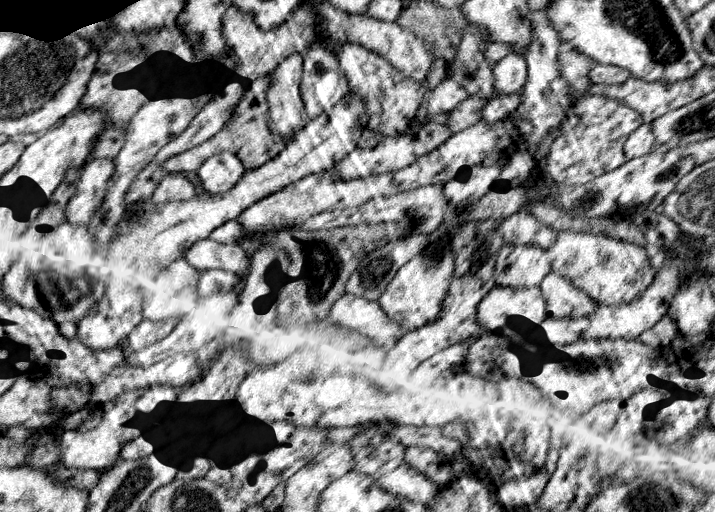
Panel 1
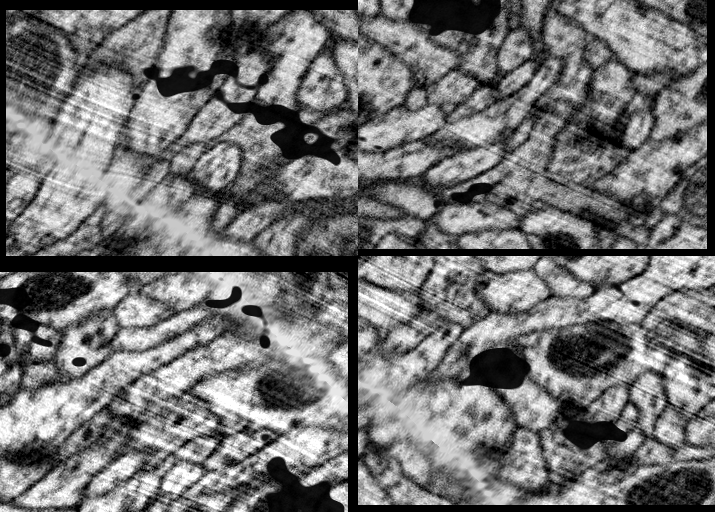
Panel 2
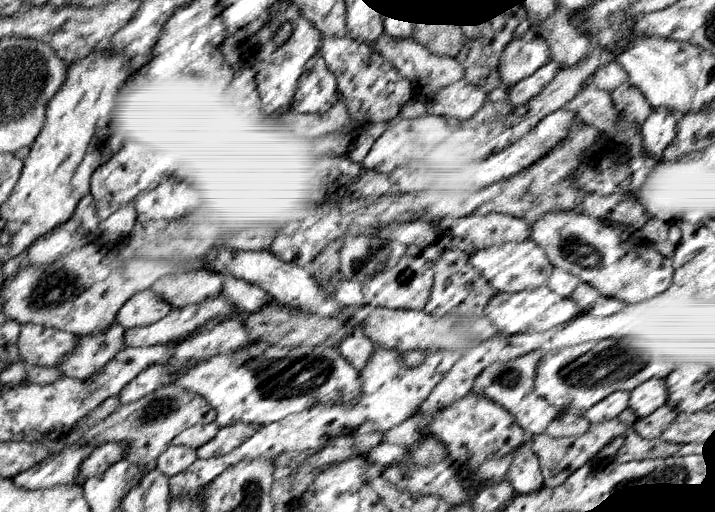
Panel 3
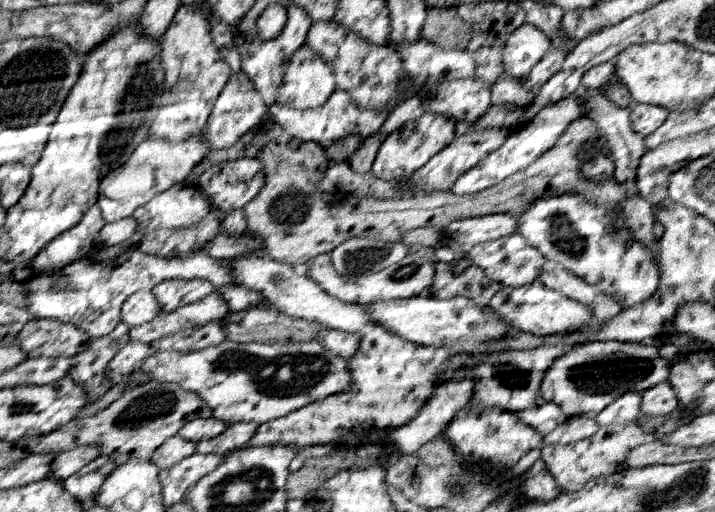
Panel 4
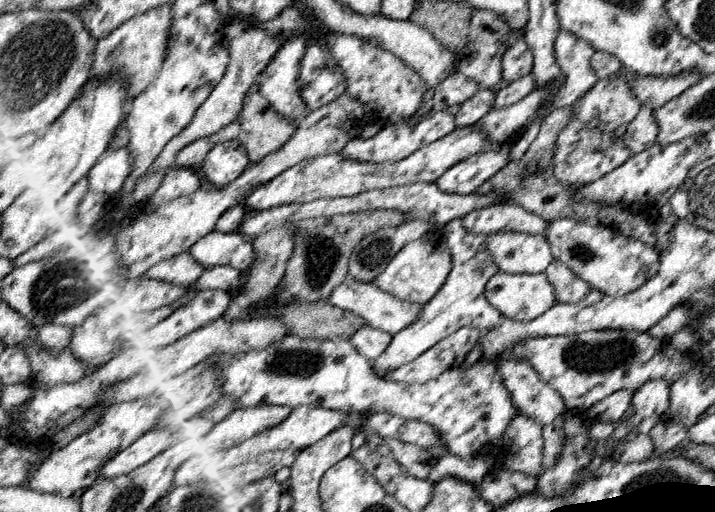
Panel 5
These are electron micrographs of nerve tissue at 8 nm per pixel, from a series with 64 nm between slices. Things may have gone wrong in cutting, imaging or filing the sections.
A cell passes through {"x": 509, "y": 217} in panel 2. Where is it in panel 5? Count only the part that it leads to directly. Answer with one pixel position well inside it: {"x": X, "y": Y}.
{"x": 500, "y": 218}

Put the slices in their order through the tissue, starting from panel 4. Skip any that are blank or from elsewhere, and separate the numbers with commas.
4, 3, 2, 5, 1

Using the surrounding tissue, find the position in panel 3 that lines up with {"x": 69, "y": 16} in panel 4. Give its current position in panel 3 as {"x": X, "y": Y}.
{"x": 45, "y": 20}

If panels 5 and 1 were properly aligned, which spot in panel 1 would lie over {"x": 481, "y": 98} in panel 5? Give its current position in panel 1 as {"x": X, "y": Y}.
{"x": 477, "y": 104}

